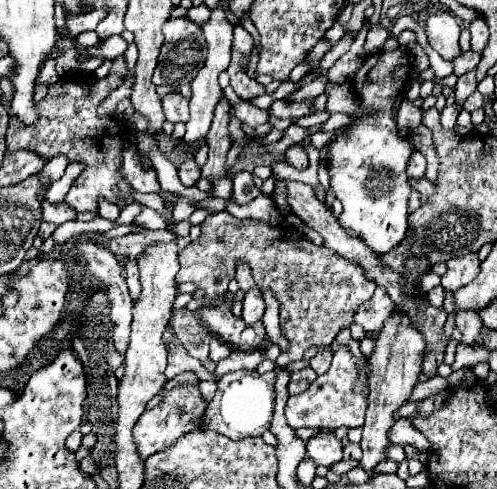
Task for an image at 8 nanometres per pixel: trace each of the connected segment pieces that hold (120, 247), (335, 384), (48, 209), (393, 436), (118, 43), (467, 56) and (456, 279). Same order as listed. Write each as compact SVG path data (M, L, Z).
M142 230L136 234L126 234L122 238L108 240L108 248L110 248L110 252L114 252L116 256L122 256L122 258L138 258L144 252L144 248L154 242L176 242L178 250L182 250L190 244L190 236L180 238L168 230L156 230L156 232Z
M338 348L334 352L334 360L332 366L328 370L328 374L318 376L310 388L304 394L298 396L290 396L288 404L286 404L286 418L288 424L292 428L302 428L302 426L324 426L324 428L356 428L364 424L364 412L368 406L368 386L362 386L358 382L358 370L356 370L356 360L350 354L348 348Z
M42 200L40 204L42 204L42 222L52 222L52 224L60 226L66 220L76 220L76 212L64 202L50 204L48 200Z
M401 418L390 429L388 438L392 444L404 446L413 445L421 452L430 453L430 443L416 430L408 418Z
M114 35L104 40L98 46L86 48L86 54L80 56L80 64L90 56L104 56L105 58L114 59L122 55L128 47L128 43L120 36Z
M464 52L462 56L458 56L458 58L454 58L452 60L452 66L454 66L454 74L456 76L462 76L464 72L470 72L470 70L474 70L476 66L478 66L478 62L480 62L480 54L478 52Z
M466 254L460 258L452 258L448 262L448 272L442 276L442 286L444 290L458 290L470 280L476 278L480 272L480 260L478 254Z

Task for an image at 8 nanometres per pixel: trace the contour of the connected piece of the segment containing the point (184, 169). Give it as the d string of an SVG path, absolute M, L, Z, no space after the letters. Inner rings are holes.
M184 160L178 168L178 178L184 186L192 186L200 180L200 170L192 164L192 160Z

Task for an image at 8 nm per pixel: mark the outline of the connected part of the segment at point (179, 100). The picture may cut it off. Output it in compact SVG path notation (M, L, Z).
M168 94L162 98L162 108L166 114L166 120L176 122L188 122L188 100L182 94Z

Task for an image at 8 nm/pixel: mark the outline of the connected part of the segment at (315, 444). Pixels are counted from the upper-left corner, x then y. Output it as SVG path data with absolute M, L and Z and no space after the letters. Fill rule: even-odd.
M328 432L328 434L318 434L306 442L308 456L318 464L330 468L332 464L342 460L342 444L340 440Z

